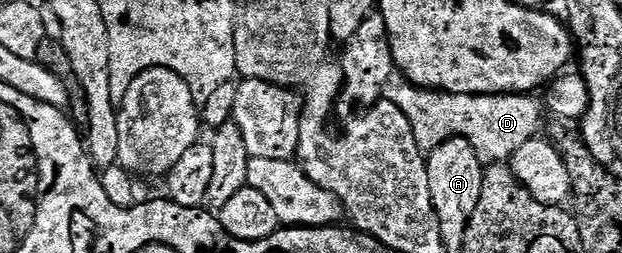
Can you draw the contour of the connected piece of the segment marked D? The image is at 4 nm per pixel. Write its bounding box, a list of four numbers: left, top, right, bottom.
[385,82,545,166]

